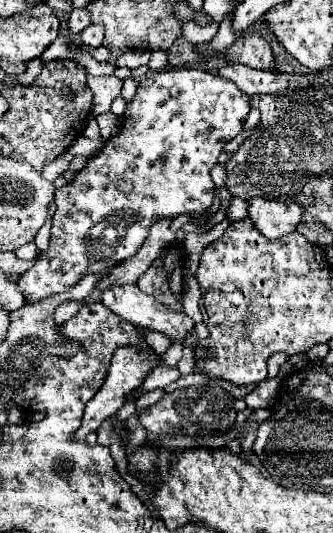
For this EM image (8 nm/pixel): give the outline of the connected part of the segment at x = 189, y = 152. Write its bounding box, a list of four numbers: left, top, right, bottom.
[18,68,250,302]

